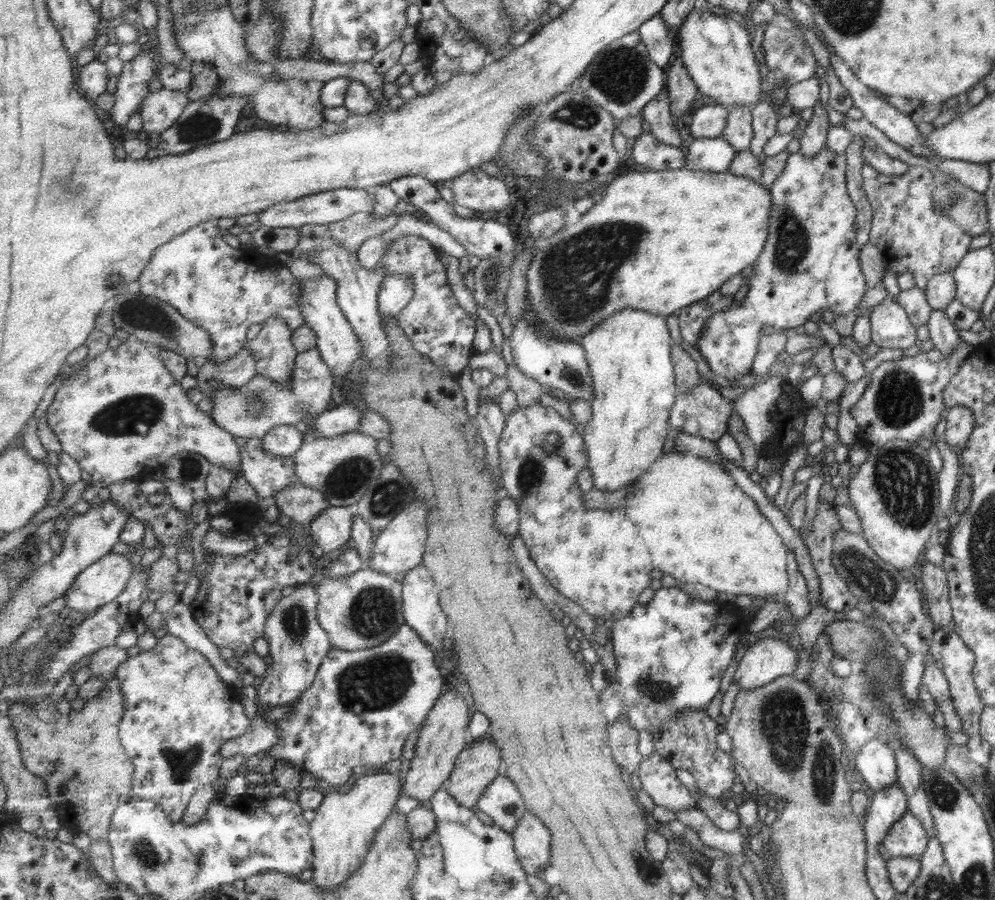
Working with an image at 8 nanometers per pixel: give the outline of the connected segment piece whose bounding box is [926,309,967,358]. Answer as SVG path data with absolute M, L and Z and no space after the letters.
M931 309L927 322L927 330L929 338L933 343L933 348L943 356L949 358L951 352L961 346L961 343L967 343L959 338L955 332L954 326L949 322L949 319L944 315L943 311Z

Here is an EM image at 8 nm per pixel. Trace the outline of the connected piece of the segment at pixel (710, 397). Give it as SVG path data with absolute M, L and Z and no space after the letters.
M706 382L697 383L688 393L678 390L676 404L672 408L670 426L705 440L717 441L726 430L727 419L732 410L733 403L721 397L717 389Z

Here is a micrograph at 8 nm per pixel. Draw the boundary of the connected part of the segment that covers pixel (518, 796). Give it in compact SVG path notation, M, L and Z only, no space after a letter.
M504 771L485 789L475 808L490 816L502 830L513 834L525 813L529 813L524 795Z

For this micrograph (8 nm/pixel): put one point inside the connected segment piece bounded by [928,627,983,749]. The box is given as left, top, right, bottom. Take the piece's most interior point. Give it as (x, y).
(954, 659)

